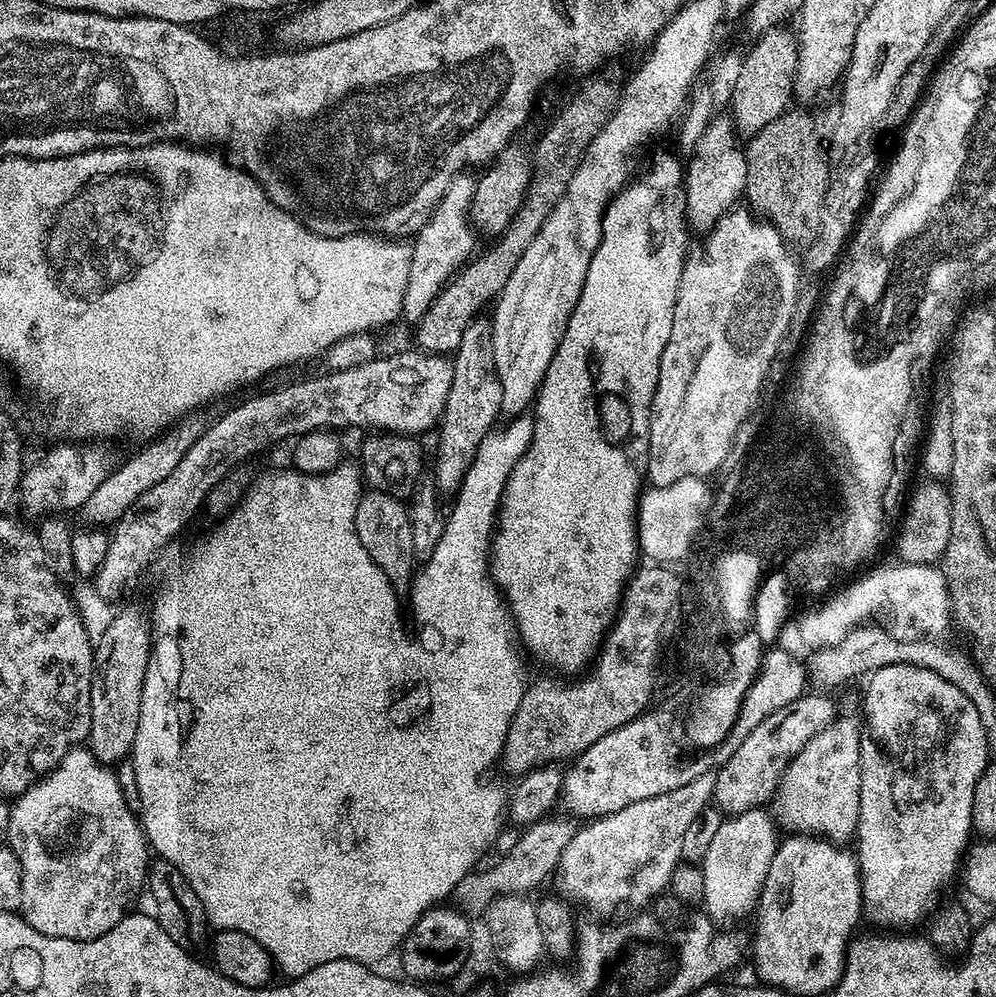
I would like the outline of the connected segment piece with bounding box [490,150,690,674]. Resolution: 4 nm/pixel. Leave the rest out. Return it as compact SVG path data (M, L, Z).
M675 151L656 152L652 156L652 165L641 180L625 183L619 192L608 202L604 211L601 241L594 258L590 258L590 270L586 270L586 282L582 294L574 306L564 331L562 342L550 362L550 366L541 382L534 401L536 416L532 420L532 441L524 451L514 470L508 475L504 493L500 496L500 506L496 513L496 522L490 541L490 579L501 593L506 594L508 611L512 617L514 631L519 643L532 656L537 656L544 664L557 668L560 674L580 674L593 663L600 646L608 635L612 621L615 620L624 594L628 577L637 567L638 561L638 501L642 485L646 480L648 467L648 435L652 421L652 403L660 377L662 350L670 342L670 326L674 326L674 302L678 298L678 286L682 278L684 262L689 255L688 232L690 225L684 215L686 194L684 193L684 169L681 157Z

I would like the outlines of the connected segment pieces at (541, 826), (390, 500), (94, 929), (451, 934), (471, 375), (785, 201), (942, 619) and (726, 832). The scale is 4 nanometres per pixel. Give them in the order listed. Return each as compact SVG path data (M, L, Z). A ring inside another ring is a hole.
M546 818L525 827L518 840L509 848L504 858L493 868L468 873L456 886L454 893L459 907L468 914L480 914L497 896L505 894L525 895L540 885L546 876L557 869L562 850L572 836L564 836L564 828L552 828Z
M361 491L358 510L354 514L354 530L358 534L358 542L362 542L362 550L366 550L378 570L386 574L397 594L407 593L414 579L411 521L409 505L401 499L376 491Z
M77 746L62 758L62 762L53 772L48 773L39 782L28 788L22 795L15 797L11 805L11 816L9 818L8 833L6 837L7 847L11 848L13 854L18 858L22 866L22 915L24 921L34 930L38 930L47 936L54 938L70 938L71 940L93 940L106 930L110 930L129 911L128 903L132 900L132 895L136 892L136 887L141 887L146 876L146 860L144 864L144 848L146 849L146 837L141 821L137 813L126 806L122 790L119 789L116 781L115 771L111 767L104 765L102 761L94 756L87 747Z
M433 906L423 912L420 921L410 929L398 949L400 960L404 963L404 972L408 975L405 977L409 981L444 980L451 973L459 973L463 969L470 932L469 919L459 907L440 907L444 906Z
M475 318L470 321L451 357L450 394L446 394L446 406L443 414L440 415L438 425L440 437L436 440L436 465L432 468L432 476L436 479L434 488L437 493L454 494L460 489L466 470L476 457L482 438L486 438L486 434L492 431L497 423L496 416L501 415L502 388L492 353L492 322L488 318L482 319Z
M785 110L747 141L748 148L743 149L748 162L744 196L747 207L757 217L775 224L785 240L808 242L820 227L822 198L830 179L828 156L824 153L830 128L808 112L792 111Z
M896 562L893 568L876 568L869 576L856 580L845 586L841 592L833 591L825 604L812 608L800 616L796 624L796 632L812 647L812 650L832 648L848 637L849 631L865 622L872 622L875 616L882 616L883 623L895 635L901 638L944 638L948 627L953 627L952 600L948 597L948 583L943 571L932 564L907 564Z
M762 808L723 819L698 866L703 876L702 906L710 920L738 920L746 915L749 917L756 910L770 862L776 853L778 835L775 831L771 815Z

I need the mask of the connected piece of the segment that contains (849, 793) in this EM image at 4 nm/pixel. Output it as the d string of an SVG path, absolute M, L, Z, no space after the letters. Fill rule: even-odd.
M859 715L843 716L814 734L782 774L770 800L770 812L785 833L818 836L833 842L848 842L855 837L860 817L862 720Z

